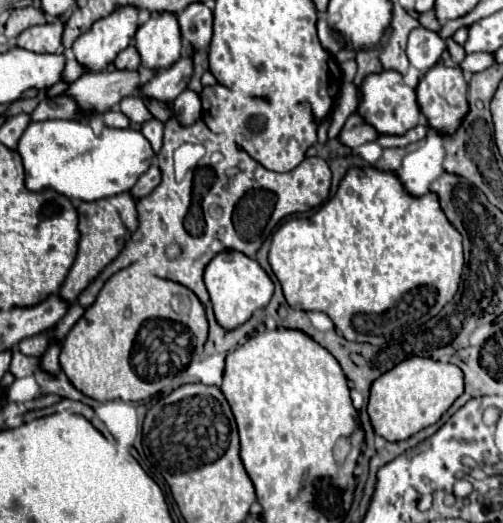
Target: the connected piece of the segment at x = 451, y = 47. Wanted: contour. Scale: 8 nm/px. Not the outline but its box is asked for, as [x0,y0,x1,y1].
[447,39,466,65]

